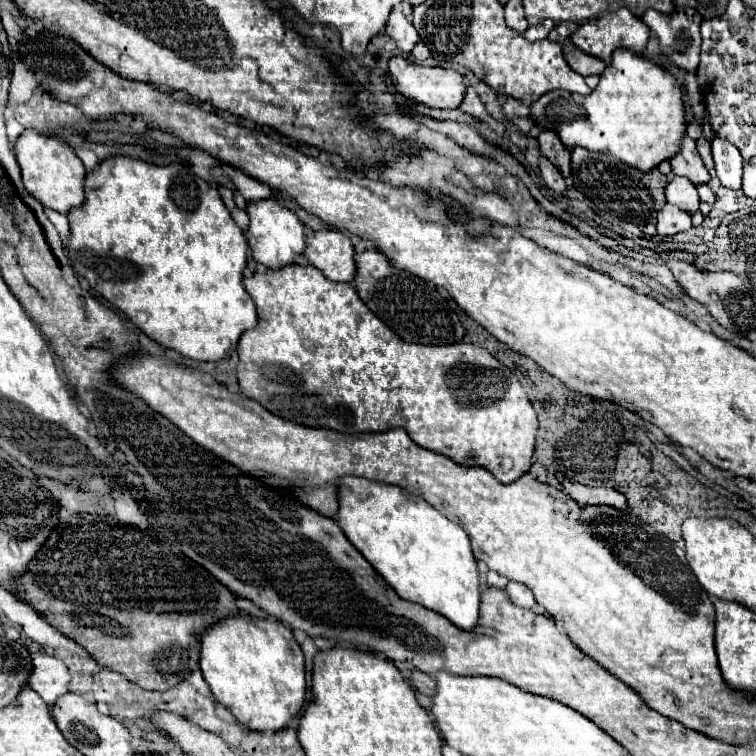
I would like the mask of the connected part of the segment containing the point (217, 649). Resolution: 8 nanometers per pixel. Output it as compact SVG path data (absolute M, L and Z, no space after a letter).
M247 613L229 615L225 623L217 623L217 627L211 627L201 635L201 671L205 681L209 683L215 699L227 707L235 719L261 733L275 733L281 731L301 709L305 699L305 663L303 663L303 651L297 645L293 633L289 627L285 627L281 621L271 621Z

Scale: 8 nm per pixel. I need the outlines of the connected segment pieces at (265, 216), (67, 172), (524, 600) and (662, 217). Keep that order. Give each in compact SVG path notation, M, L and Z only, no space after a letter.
M259 199L253 203L247 203L247 215L251 219L247 231L245 231L245 239L247 245L251 249L251 255L257 263L275 269L275 267L283 267L289 263L295 263L297 257L303 253L305 247L305 231L303 231L303 223L297 219L297 215L285 207L281 207L277 201L273 199Z
M25 129L19 139L15 141L15 155L23 173L25 189L41 201L43 207L55 209L59 213L69 213L69 209L79 207L85 199L83 181L85 181L85 167L75 151L61 139L43 135L35 129Z
M509 581L509 585L507 585L507 589L505 589L505 591L507 591L509 599L511 599L517 607L531 609L531 607L535 605L535 597L533 597L531 589L529 589L529 587L525 587L525 585L521 585L521 583Z
M667 203L657 215L657 235L671 237L675 233L691 229L691 215L681 211L679 207Z

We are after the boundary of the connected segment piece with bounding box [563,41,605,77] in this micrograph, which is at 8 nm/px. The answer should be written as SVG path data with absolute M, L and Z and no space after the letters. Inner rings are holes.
M565 41L563 53L565 53L565 61L569 63L569 67L575 73L583 75L583 77L587 77L587 75L601 75L603 69L605 69L605 63L601 59L595 59L591 55L585 55L585 53L577 51L577 47L571 41ZM567 45L569 45L569 49L567 49ZM567 51L569 51L569 61L567 61Z

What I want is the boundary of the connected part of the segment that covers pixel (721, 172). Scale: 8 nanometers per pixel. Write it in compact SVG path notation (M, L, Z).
M715 137L711 141L711 151L713 151L713 161L721 185L727 189L741 189L743 157L737 151L737 147L723 137Z

